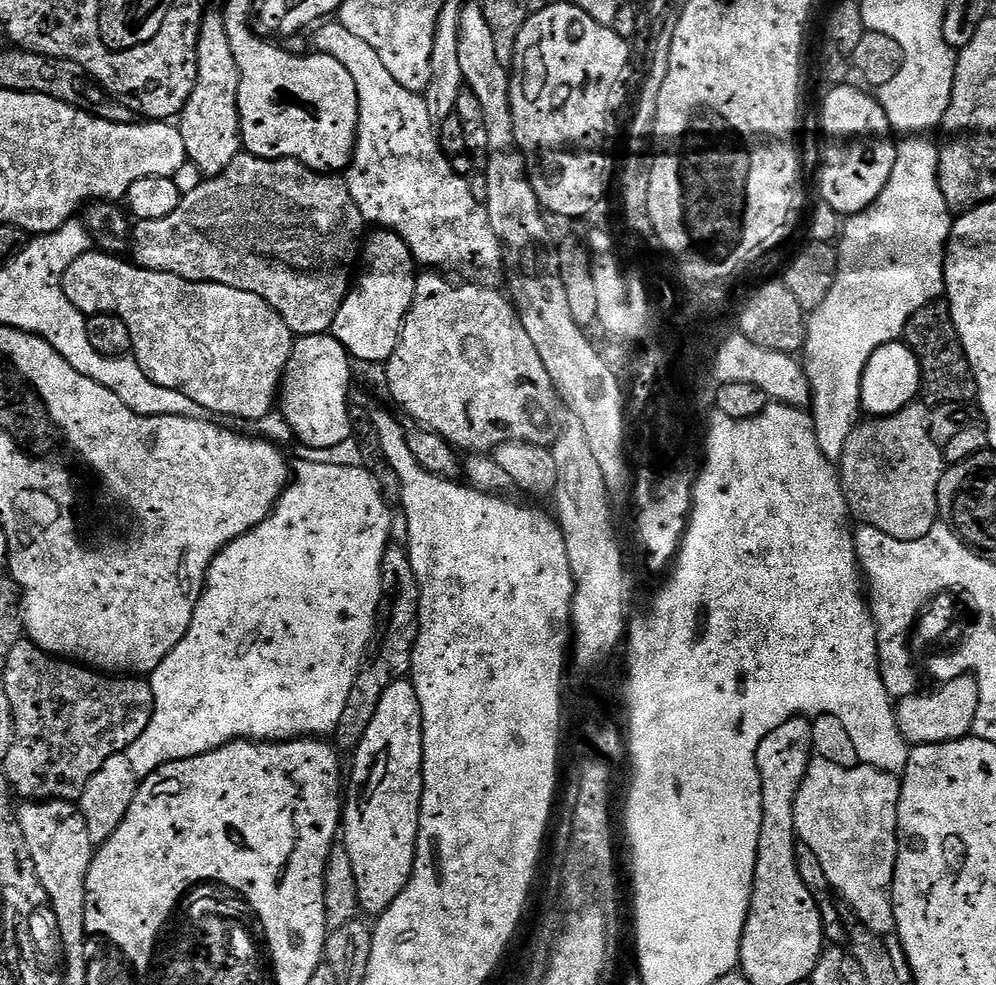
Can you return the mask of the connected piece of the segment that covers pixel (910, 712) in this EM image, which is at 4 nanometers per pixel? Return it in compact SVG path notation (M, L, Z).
M955 676L943 684L945 685L932 696L907 696L895 705L899 732L909 745L936 745L962 740L971 733L978 706L978 686L975 677Z

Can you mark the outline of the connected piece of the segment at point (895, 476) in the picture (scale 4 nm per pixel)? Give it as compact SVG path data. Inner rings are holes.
M915 400L894 415L863 421L850 434L838 461L838 475L849 513L858 520L857 523L892 532L894 536L920 536L924 528L934 526L934 521L924 520L920 512L928 512L928 500L932 500L932 468L940 472L948 465L941 445L936 444L929 434L931 421L931 407Z

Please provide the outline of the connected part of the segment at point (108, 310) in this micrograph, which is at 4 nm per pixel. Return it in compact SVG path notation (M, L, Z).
M103 250L81 254L64 272L62 283L69 302L85 317L101 314L118 317L132 339L131 355L146 378L158 382L158 386L166 386L166 390L186 394L186 398L198 402L205 413L217 412L220 416L251 422L273 411L294 333L288 329L286 321L269 308L263 295L236 286L199 284L169 272L141 268L132 262L127 264L120 258Z

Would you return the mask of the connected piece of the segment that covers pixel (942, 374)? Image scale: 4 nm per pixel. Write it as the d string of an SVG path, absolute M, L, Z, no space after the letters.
M947 303L927 304L925 308L918 310L918 314L914 314L914 318L910 318L910 322L904 327L902 340L918 358L920 391L929 405L964 406L967 405L967 400L976 400L976 380L972 376L972 368L956 333Z

